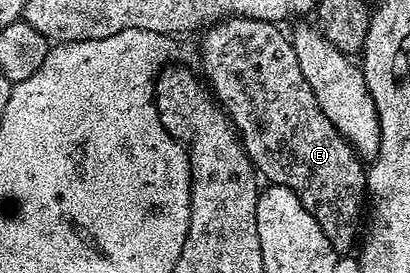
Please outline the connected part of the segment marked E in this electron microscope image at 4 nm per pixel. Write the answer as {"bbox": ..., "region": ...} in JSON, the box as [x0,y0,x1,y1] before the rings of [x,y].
{"bbox":[200,16,368,254],"region":[[[230,16],[213,23],[200,40],[203,75],[220,107],[227,112],[257,173],[263,179],[265,176],[269,185],[281,184],[290,189],[298,202],[310,210],[314,222],[322,226],[322,234],[330,238],[330,246],[334,246],[337,254],[348,254],[357,247],[362,232],[368,191],[366,164],[352,149],[352,144],[334,128],[334,122],[322,114],[322,106],[318,106],[318,98],[314,98],[306,74],[302,74],[298,66],[298,54],[294,54],[289,33],[280,28],[283,27],[279,23],[245,16]]]}

